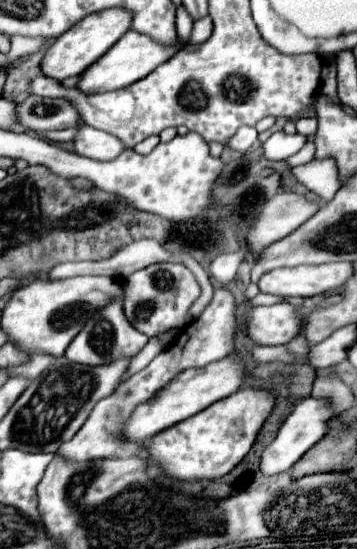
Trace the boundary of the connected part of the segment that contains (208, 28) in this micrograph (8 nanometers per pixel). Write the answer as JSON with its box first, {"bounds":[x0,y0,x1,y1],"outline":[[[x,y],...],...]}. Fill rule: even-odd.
{"bounds":[190,16,212,44],"outline":[[[204,16],[194,22],[194,30],[190,34],[190,44],[202,44],[210,38],[210,34],[212,34],[212,18]]]}

